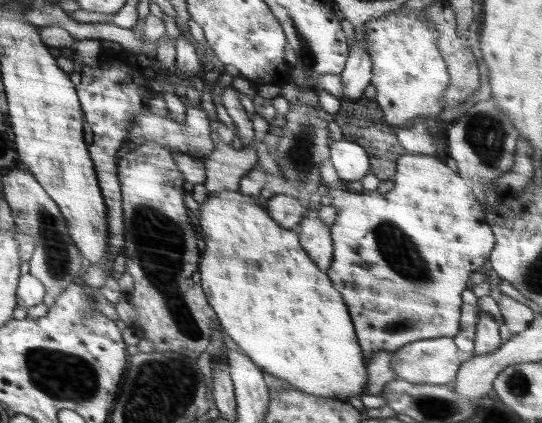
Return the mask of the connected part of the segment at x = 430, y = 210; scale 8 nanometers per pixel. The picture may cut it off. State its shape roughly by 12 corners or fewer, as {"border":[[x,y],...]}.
{"border":[[405,152],[359,194],[325,159],[325,272],[364,358],[461,332],[497,240],[472,188]]}

